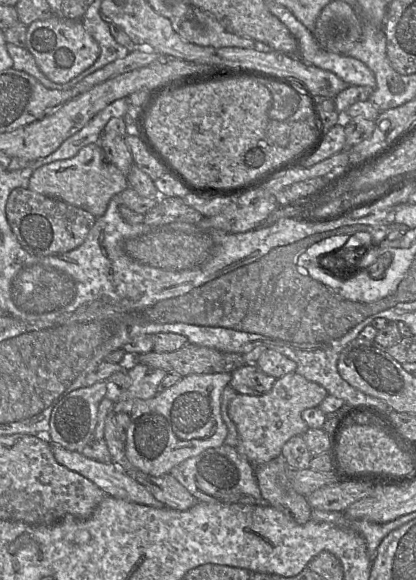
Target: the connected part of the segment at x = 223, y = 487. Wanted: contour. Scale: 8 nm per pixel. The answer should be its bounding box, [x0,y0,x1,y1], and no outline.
[170,444,261,504]

